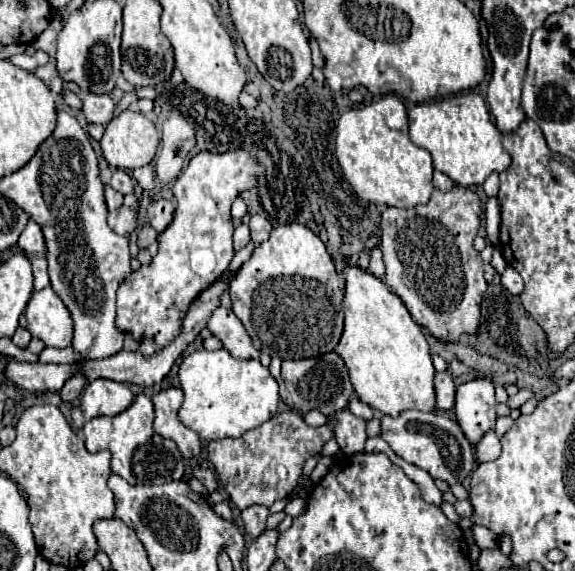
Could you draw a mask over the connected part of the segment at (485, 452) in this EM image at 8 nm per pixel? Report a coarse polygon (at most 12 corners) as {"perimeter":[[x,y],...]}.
{"perimeter":[[488,431],[476,445],[476,459],[494,461],[500,439]]}

